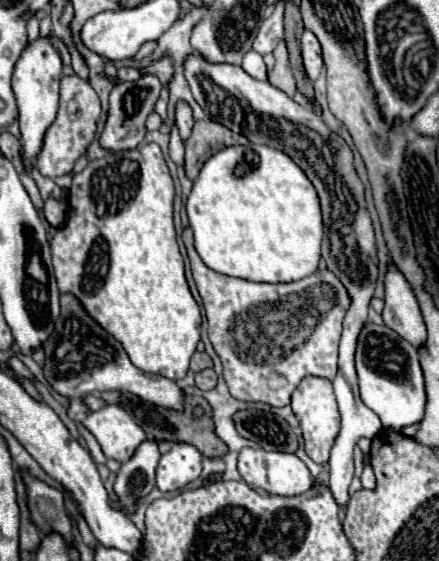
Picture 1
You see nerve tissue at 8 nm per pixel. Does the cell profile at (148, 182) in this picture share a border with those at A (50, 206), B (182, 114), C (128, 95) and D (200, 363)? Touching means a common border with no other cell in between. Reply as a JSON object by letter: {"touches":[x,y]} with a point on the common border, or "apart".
{"A":{"touches":[66,214]},"B":"apart","C":{"touches":[125,149]},"D":{"touches":[190,359]}}

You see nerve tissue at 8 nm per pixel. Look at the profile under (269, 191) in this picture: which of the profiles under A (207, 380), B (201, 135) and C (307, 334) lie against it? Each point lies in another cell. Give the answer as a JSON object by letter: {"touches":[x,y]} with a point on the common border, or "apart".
{"A":"apart","B":{"touches":[217,152]},"C":{"touches":[236,276]}}

